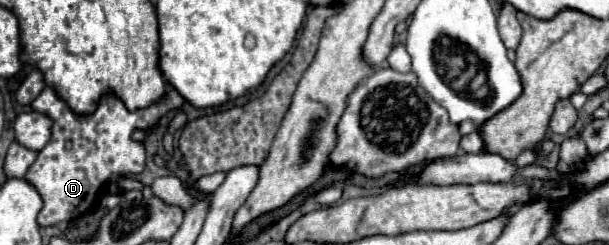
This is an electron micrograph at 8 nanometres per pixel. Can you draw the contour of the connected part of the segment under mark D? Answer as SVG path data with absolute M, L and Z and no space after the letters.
M44 87L42 93L32 101L32 111L44 113L52 119L52 137L48 145L38 151L36 161L26 173L26 181L40 193L44 207L40 209L36 221L40 227L50 227L60 221L74 221L86 215L98 197L98 191L104 183L112 181L116 175L142 173L146 151L142 143L132 141L134 129L148 129L162 115L180 107L184 99L168 87L168 93L162 101L130 113L120 99L114 95L102 97L96 113L80 117L74 115L66 103L56 95L52 87Z

